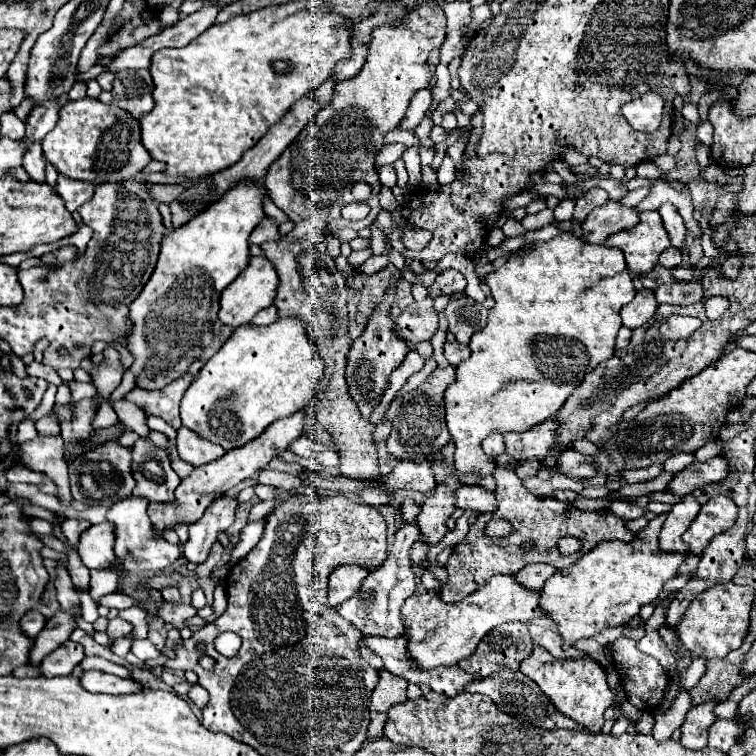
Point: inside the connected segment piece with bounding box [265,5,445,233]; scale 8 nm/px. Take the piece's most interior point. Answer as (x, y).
(312, 179)

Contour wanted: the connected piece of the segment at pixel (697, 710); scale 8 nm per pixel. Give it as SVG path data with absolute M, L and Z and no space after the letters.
M697 705L691 707L685 723L681 725L681 739L679 743L685 749L705 749L707 747L707 729L717 719L713 715L715 705Z

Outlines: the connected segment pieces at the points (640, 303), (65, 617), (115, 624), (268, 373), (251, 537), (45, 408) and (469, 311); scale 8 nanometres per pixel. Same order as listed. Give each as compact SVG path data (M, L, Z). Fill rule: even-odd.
M641 289L637 291L637 295L633 297L631 303L627 303L621 311L623 317L623 325L629 329L641 327L645 325L649 319L655 317L657 311L657 301L655 301L655 293L649 289Z
M55 613L55 617L45 625L45 629L37 635L31 651L29 651L29 663L39 667L45 655L61 647L65 641L69 641L69 635L75 629L75 621L71 619L69 613Z
M119 617L111 619L111 621L109 621L109 627L107 627L109 643L113 643L113 641L119 639L119 637L127 637L131 631L133 631L133 625L131 625L129 621L123 621L123 619L119 619Z
M279 319L267 327L237 327L185 391L181 399L181 423L199 437L221 445L225 451L243 447L257 439L273 421L305 409L315 397L315 383L321 379L321 371L323 361L317 357L307 335L307 323L301 319Z
M263 519L253 521L247 527L243 527L241 533L239 533L239 541L231 549L231 561L229 563L233 565L233 563L241 561L245 557L245 553L249 553L257 545L257 541L261 539L261 533L263 533Z
M49 384L39 407L26 418L37 422L39 419L49 414L53 408L53 405L55 404L56 393L57 386Z
M471 297L451 301L445 309L449 329L455 335L455 339L463 345L469 345L471 335L487 325L487 313L487 307L483 307L483 303L473 301Z

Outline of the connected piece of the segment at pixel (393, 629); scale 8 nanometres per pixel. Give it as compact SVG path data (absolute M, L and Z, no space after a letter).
M403 523L403 527L395 533L395 543L389 551L389 557L381 569L369 573L369 577L361 583L359 591L345 603L337 607L337 613L353 623L363 635L383 635L383 637L399 637L401 635L401 605L407 597L411 597L417 589L415 573L409 559L409 549L413 541L419 537L419 527L415 523Z

